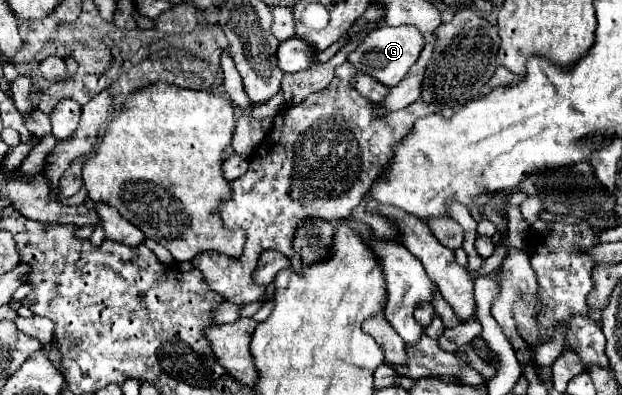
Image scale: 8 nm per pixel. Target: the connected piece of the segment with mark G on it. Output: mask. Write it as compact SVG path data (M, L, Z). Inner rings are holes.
M380 26L374 32L370 32L364 42L348 56L348 60L358 68L358 72L374 76L378 82L386 86L396 86L410 70L410 66L418 60L420 52L424 48L424 36L414 26Z

